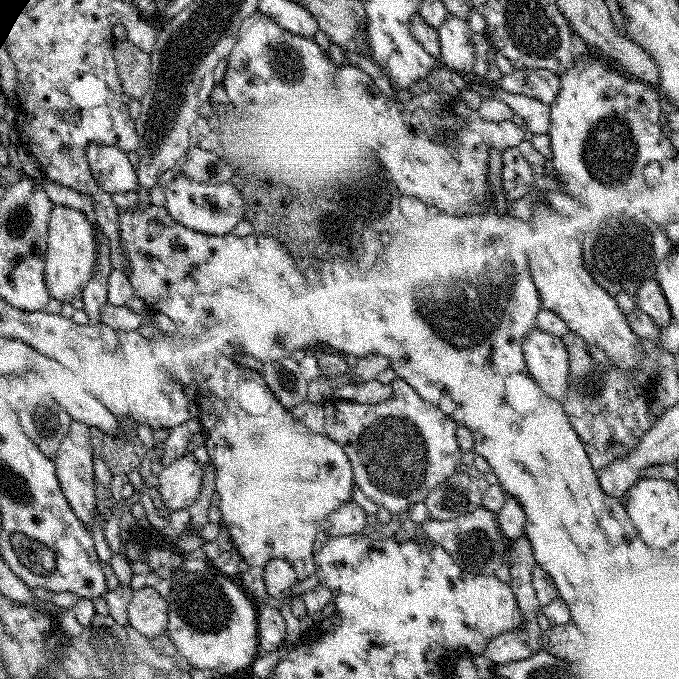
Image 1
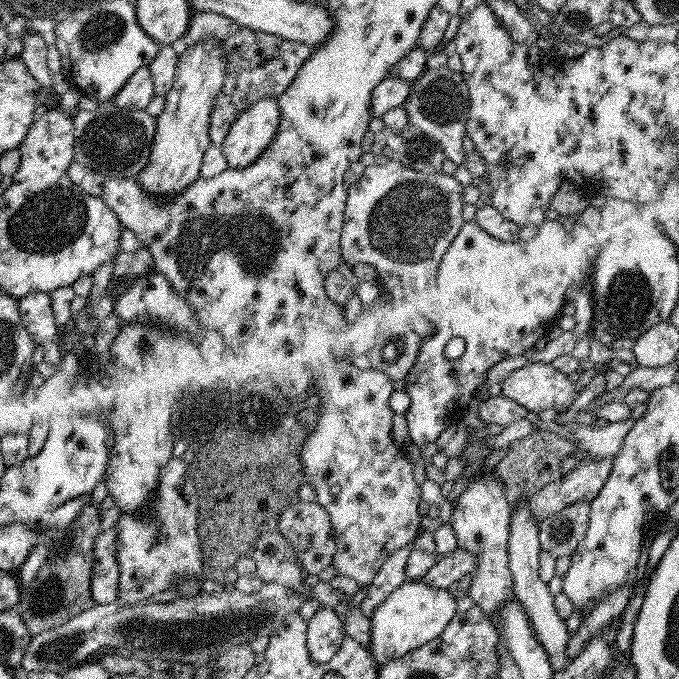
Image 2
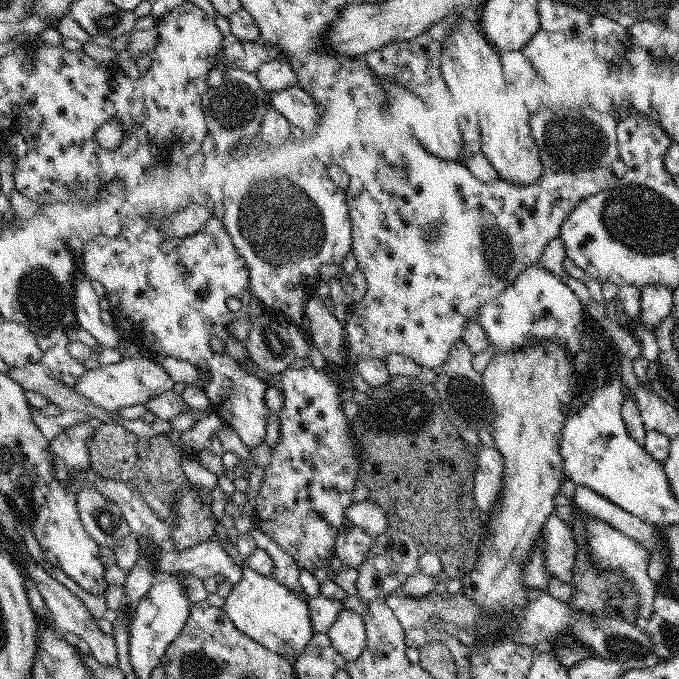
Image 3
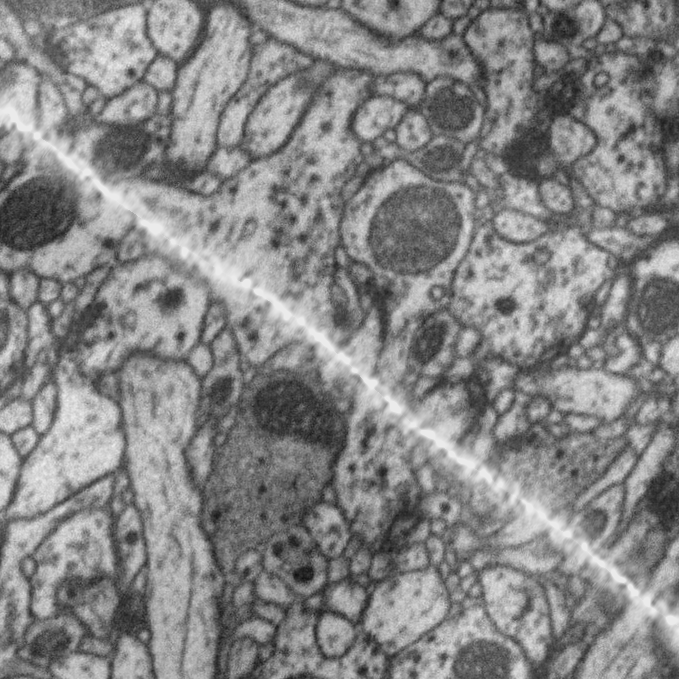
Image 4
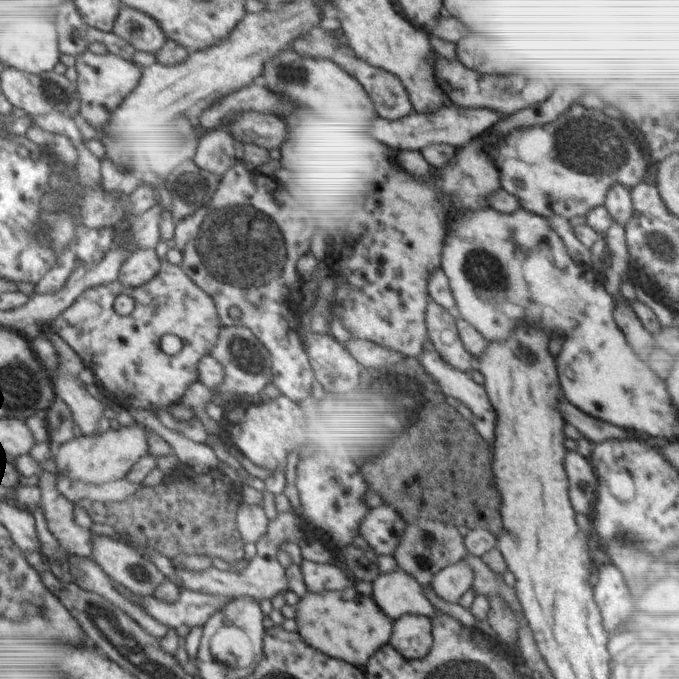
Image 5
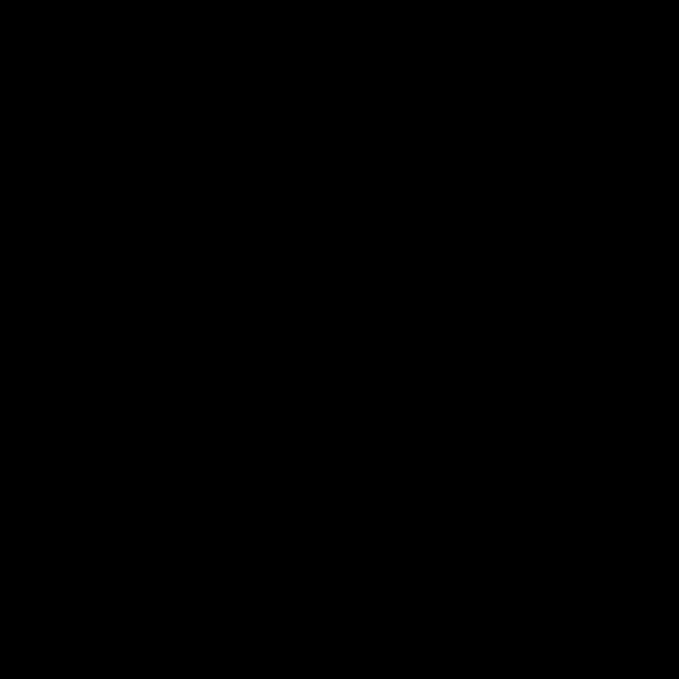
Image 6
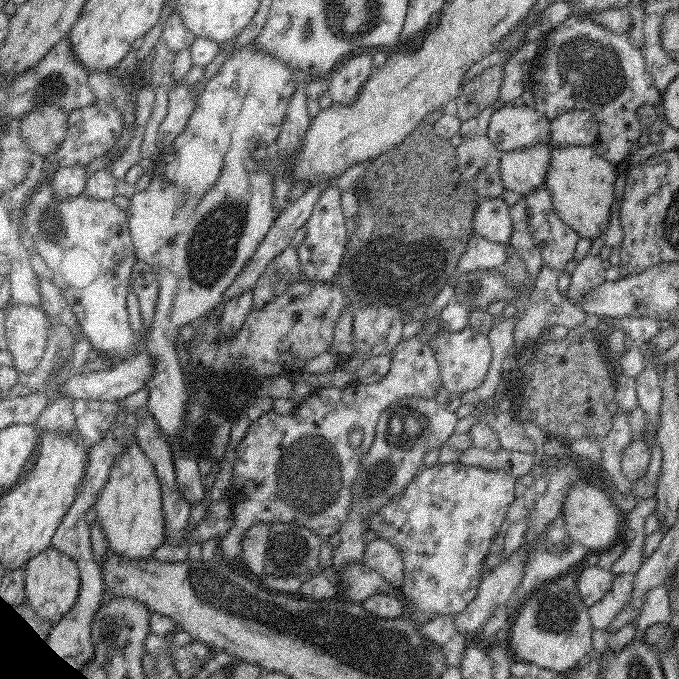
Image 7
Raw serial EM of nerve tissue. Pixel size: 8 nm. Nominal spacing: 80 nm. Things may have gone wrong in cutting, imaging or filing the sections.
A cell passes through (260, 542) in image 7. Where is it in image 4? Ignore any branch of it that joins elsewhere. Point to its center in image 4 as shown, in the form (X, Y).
(413, 133)

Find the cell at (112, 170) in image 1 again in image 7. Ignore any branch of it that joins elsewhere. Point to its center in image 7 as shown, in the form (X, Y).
(577, 126)

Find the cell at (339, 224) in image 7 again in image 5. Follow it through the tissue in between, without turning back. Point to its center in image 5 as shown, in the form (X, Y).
(454, 383)

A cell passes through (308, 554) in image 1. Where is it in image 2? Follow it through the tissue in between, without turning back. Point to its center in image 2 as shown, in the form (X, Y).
(515, 295)

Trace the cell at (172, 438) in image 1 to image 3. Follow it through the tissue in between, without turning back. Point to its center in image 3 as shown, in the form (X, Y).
(169, 406)

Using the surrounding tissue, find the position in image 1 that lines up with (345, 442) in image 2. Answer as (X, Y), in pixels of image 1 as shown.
(257, 295)

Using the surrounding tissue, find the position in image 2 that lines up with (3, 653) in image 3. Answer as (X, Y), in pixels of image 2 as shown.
(674, 656)

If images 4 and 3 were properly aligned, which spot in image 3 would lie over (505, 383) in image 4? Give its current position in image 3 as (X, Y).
(188, 376)

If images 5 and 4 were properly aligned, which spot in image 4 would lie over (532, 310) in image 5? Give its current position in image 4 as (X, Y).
(137, 355)

